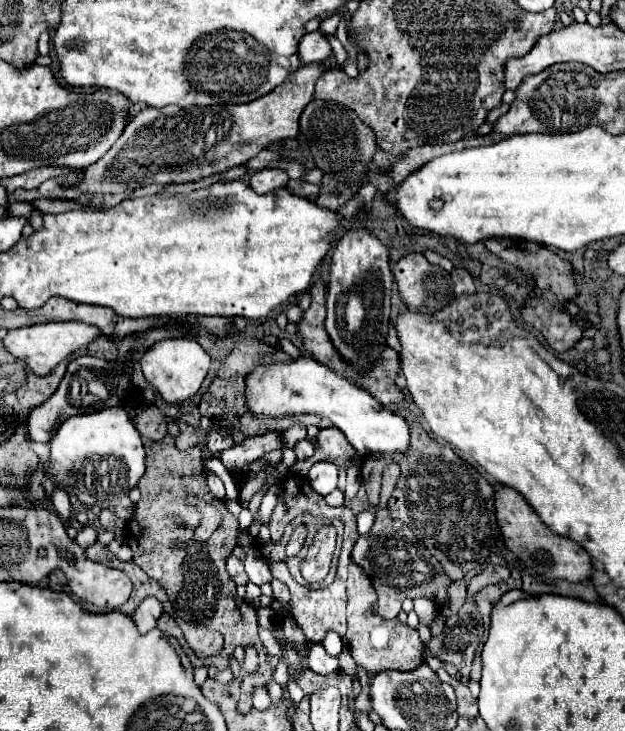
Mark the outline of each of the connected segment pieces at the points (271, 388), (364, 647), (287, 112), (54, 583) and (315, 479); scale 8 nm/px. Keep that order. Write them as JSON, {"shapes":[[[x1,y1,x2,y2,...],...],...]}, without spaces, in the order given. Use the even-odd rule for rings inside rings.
{"shapes":[[[311,357,259,365,245,377,245,407,257,419,285,419,319,415,343,431,357,453,405,453,409,447,409,425,391,409,381,407,365,389]],[[349,565,347,579,347,639,349,651,357,665,361,665,369,675,379,671,411,671,421,665,421,639,417,631,399,619,383,619,377,611,377,593,365,575,365,571,357,565]],[[323,63,301,65,271,93,243,105,211,105,211,107,147,107,141,109,123,129,117,143,93,165,89,165,79,179,49,179,31,191,15,191,9,203,31,201,37,197,67,197,77,199,83,193,131,193,137,187,151,183,189,183,201,177,227,171,255,157,265,145,277,143,299,133,299,115,313,99,315,81,329,67],[249,145,251,149,241,149],[59,183,65,183,61,187]],[[53,571,53,573,49,575,49,587,51,587,53,591,65,591,67,595,75,597,75,595,71,593,69,585,67,585,67,577,65,577,65,573,63,573,63,571]],[[321,461,321,463,315,463,307,475,311,487,319,493,319,495,327,495,331,493,335,487,337,487,337,473,339,469,333,467,331,463,327,461]]]}

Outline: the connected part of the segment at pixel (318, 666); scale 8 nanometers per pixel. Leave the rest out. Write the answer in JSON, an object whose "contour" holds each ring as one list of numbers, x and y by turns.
{"contour":[[311,643,309,645,309,669,317,675,331,675,339,669,339,661,331,657,321,643]]}

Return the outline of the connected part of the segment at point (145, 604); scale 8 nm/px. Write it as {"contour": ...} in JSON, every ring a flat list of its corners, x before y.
{"contour":[[145,597,141,605,135,609,135,613,131,615,131,619,137,625,139,633,147,633,157,625,157,619,161,613,163,613,161,603,155,597]]}

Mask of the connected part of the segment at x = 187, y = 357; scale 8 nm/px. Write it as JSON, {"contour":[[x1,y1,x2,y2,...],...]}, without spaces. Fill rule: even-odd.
{"contour":[[167,339,165,343,153,345,141,359,141,369,145,379,155,387,159,397,165,403,181,403,189,397,193,397,209,369,211,357,207,351,193,339]]}

